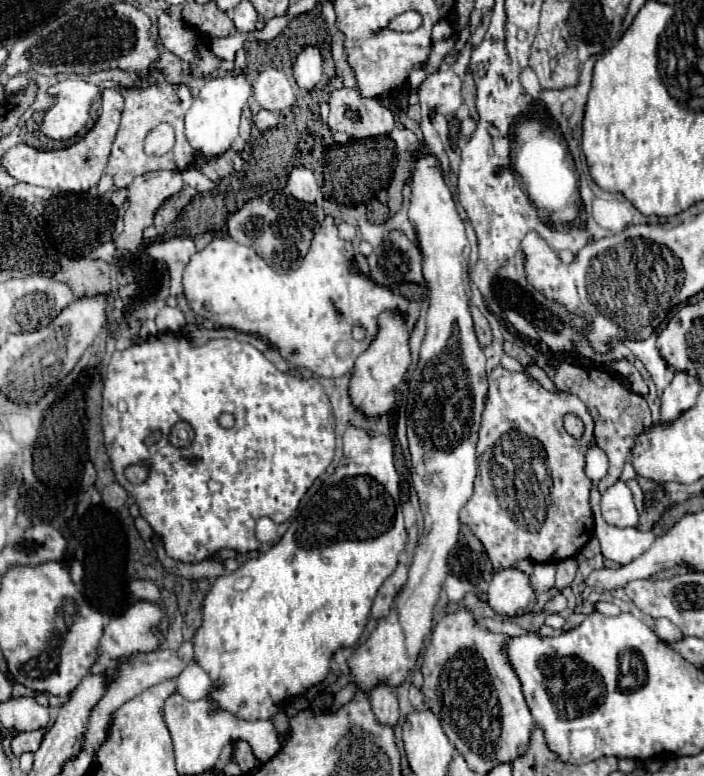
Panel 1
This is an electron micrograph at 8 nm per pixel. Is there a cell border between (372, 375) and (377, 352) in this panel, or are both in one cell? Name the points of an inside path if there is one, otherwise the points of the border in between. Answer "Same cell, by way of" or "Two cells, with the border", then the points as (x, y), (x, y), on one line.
Same cell, by way of (381, 364)

